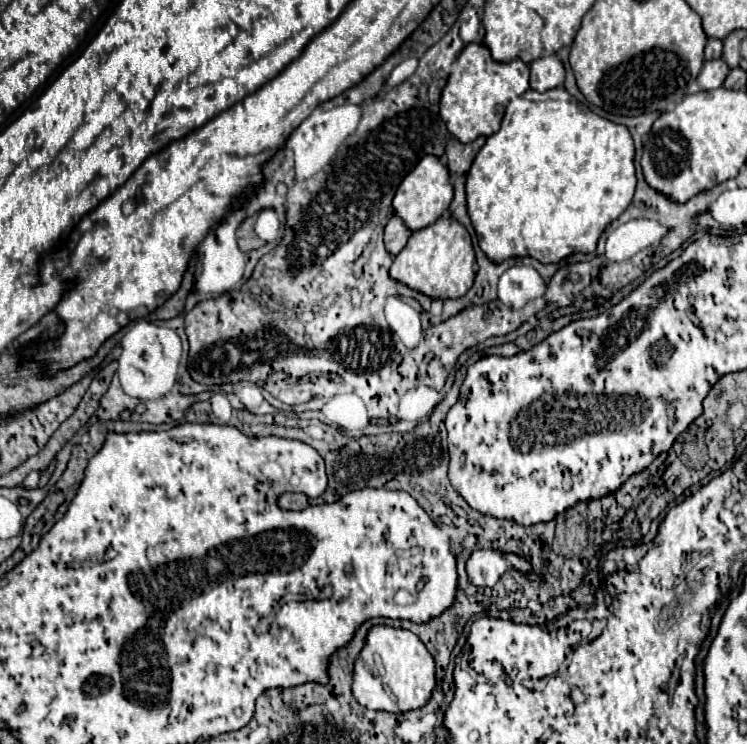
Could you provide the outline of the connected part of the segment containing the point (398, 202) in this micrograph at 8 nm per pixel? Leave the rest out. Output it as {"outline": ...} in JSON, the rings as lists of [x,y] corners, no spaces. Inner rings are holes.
{"outline":[[[425,156],[401,182],[397,194],[393,198],[395,214],[405,222],[409,230],[421,230],[431,226],[451,204],[453,200],[453,186],[449,182],[449,170],[437,156]]]}

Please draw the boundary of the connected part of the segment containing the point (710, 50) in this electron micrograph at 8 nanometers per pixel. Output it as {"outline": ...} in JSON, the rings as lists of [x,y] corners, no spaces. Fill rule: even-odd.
{"outline":[[[709,40],[705,46],[705,60],[719,58],[721,52],[723,52],[723,42],[721,40]]]}

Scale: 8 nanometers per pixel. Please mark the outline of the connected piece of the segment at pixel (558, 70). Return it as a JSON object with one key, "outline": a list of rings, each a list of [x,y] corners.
{"outline":[[[553,54],[547,58],[539,58],[531,64],[531,88],[533,90],[551,90],[563,84],[565,68],[561,60]]]}

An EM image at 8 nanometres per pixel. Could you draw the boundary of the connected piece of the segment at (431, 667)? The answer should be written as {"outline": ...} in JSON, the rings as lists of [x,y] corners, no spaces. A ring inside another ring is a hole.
{"outline":[[[373,626],[365,646],[353,664],[353,698],[365,708],[385,712],[407,712],[421,708],[435,688],[435,662],[425,644],[409,630],[393,626]]]}

